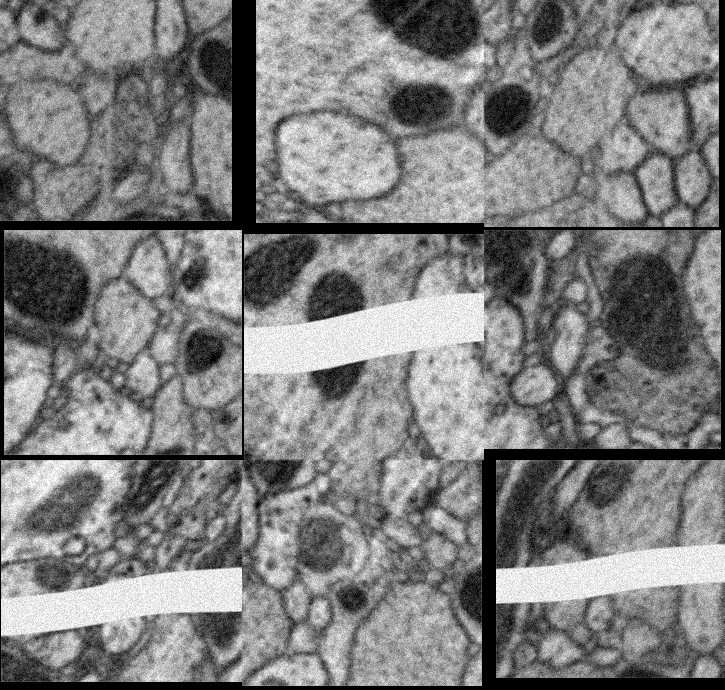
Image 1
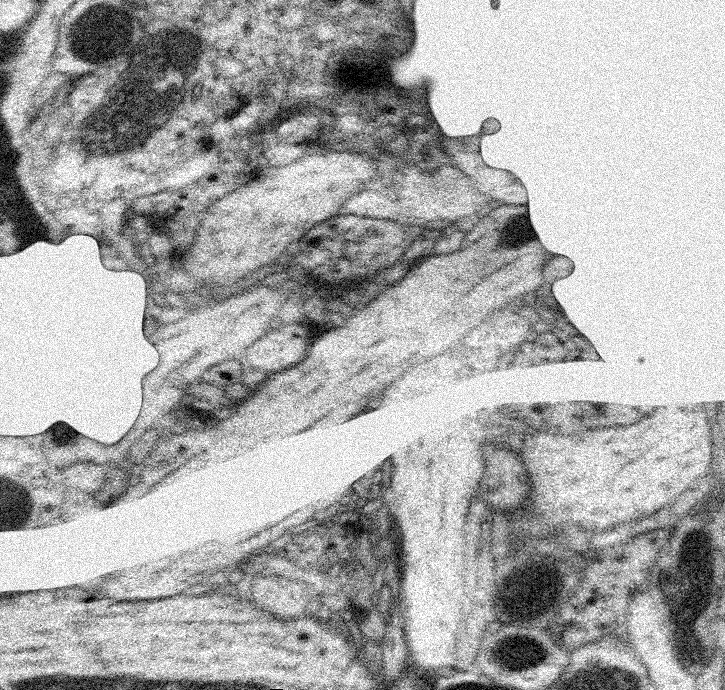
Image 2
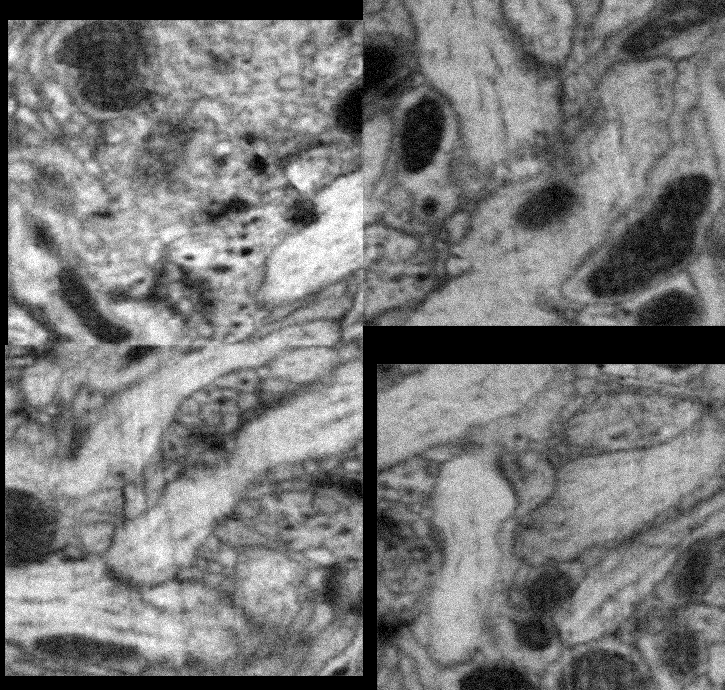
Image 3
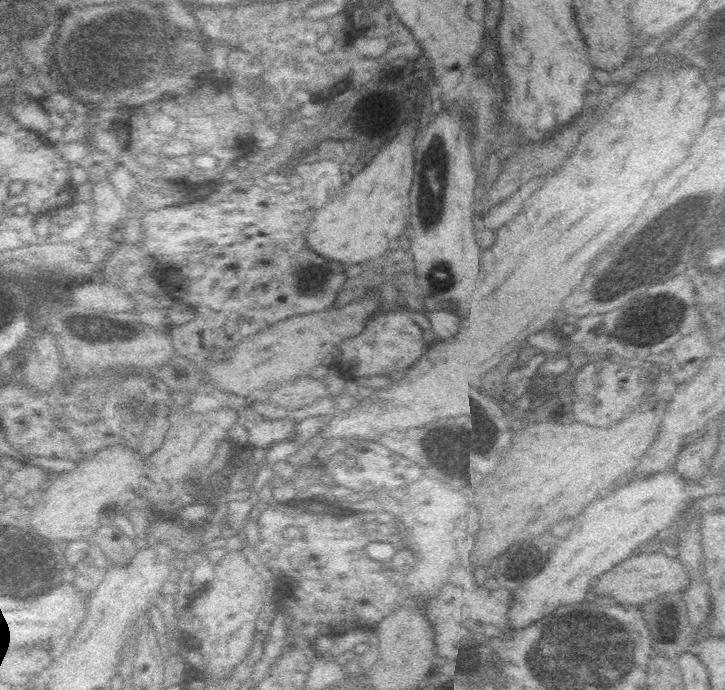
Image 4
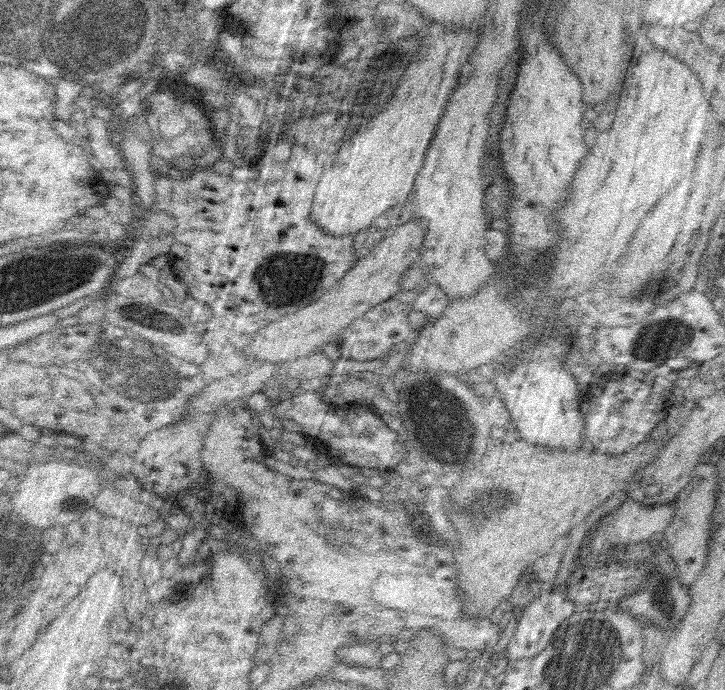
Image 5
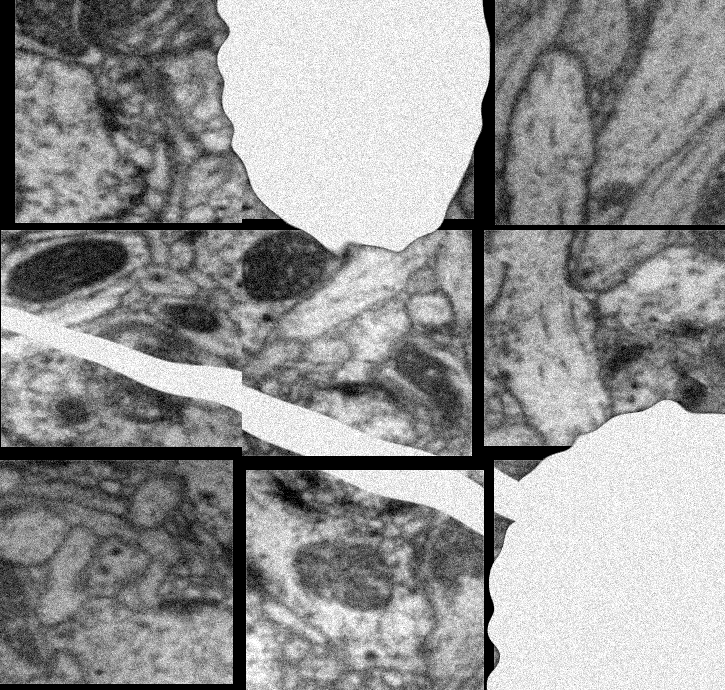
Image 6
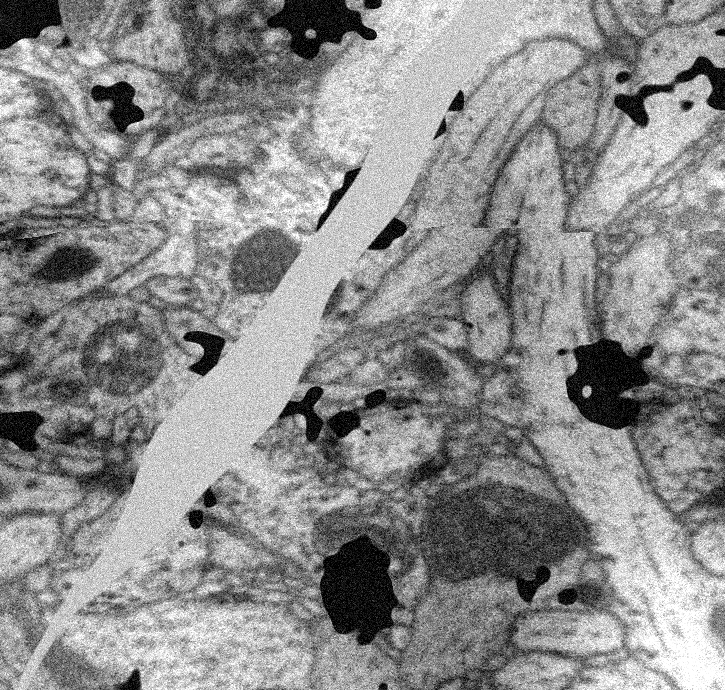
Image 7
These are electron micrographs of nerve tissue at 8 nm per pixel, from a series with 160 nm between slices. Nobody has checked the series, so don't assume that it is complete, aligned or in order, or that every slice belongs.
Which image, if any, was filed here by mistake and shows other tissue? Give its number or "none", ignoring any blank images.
1

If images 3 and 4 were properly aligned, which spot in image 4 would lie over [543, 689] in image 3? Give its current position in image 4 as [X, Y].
[519, 652]

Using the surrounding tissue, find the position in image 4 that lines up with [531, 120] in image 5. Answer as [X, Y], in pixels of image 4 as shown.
[523, 98]

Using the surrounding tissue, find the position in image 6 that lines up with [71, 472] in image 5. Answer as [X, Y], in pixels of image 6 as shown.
[64, 499]

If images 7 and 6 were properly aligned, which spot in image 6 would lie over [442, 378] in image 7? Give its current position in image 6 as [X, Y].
[416, 362]

